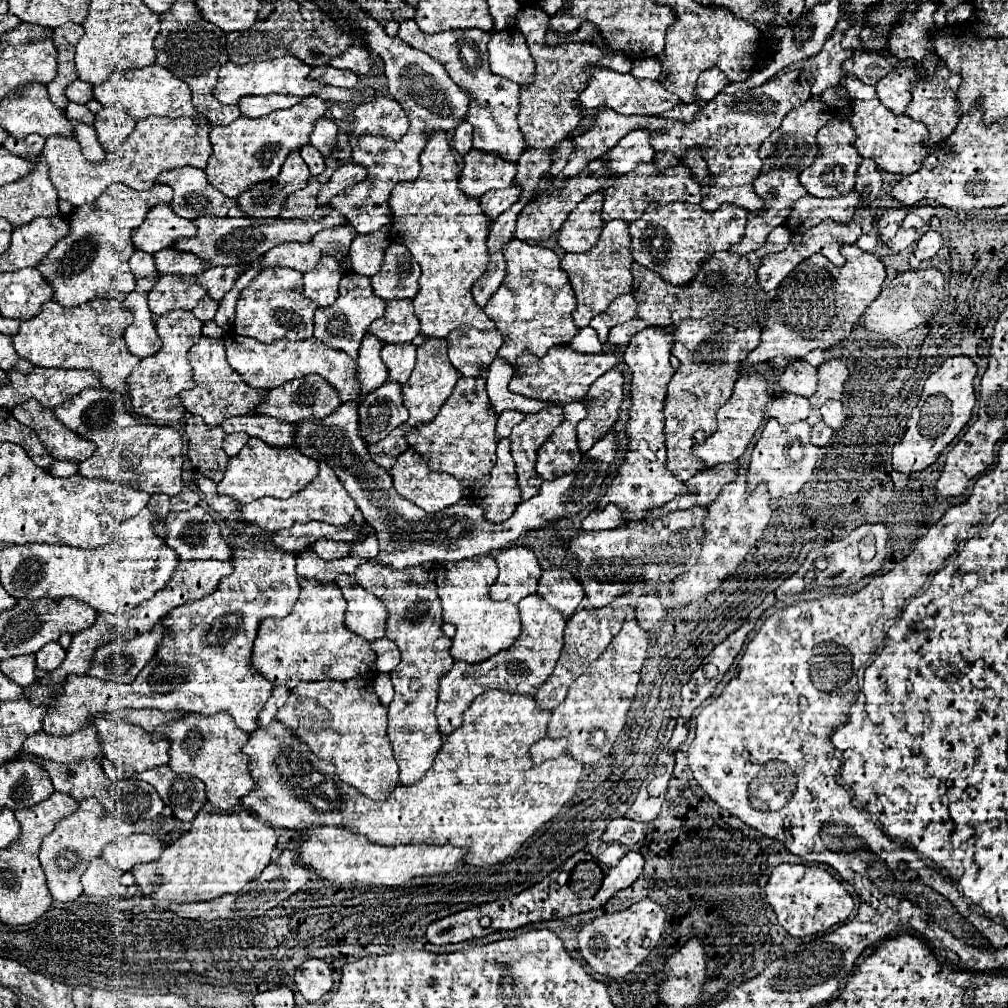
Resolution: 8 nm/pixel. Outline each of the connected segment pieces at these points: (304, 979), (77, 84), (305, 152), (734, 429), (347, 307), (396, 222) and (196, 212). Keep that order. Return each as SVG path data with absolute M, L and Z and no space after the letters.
M310 958L300 964L300 968L294 974L294 982L298 992L308 1002L320 1002L320 998L332 990L334 980L328 964L324 960Z
M74 80L68 88L66 88L66 98L70 102L76 104L86 104L92 100L92 84L86 84L82 80Z
M310 144L302 146L300 154L302 154L304 162L308 164L312 176L318 176L318 174L324 172L324 168L326 168L326 166L324 166L324 158L322 158L322 154L318 154L318 150L314 150L314 146L310 146Z
M744 374L734 384L732 398L718 410L718 432L714 436L710 436L708 440L704 440L702 444L694 446L694 454L700 460L704 460L708 466L734 462L734 460L744 456L752 436L756 434L756 430L760 428L760 424L764 420L778 418L780 424L794 424L794 422L806 420L808 414L810 414L808 398L802 398L802 396L796 396L796 394L790 394L790 392L780 392L778 396L774 396L768 390L766 380L762 376L758 376L758 374Z
M346 274L340 280L340 290L338 290L336 302L332 306L316 310L316 314L314 314L314 336L318 340L322 340L324 344L328 344L330 348L344 350L348 356L356 358L358 346L360 346L368 326L376 318L382 318L384 310L386 310L386 302L382 298L374 296L372 286L370 286L370 278L360 276L360 274Z
M424 130L428 134L426 148L420 154L420 174L414 182L400 182L390 196L390 208L392 208L392 228L390 238L398 240L408 246L414 260L422 268L420 276L420 292L414 298L414 314L420 320L420 334L422 336L438 336L446 338L448 332L460 326L472 326L478 330L494 330L496 324L484 314L482 308L472 298L472 284L484 274L488 266L488 250L486 250L486 238L488 238L488 218L482 214L482 208L478 200L466 198L458 190L458 176L460 166L454 160L454 154L450 150L450 142L446 138L444 130Z
M184 166L162 172L158 184L168 184L174 190L170 208L180 218L194 220L198 216L232 216L238 210L238 204L220 194L200 168Z

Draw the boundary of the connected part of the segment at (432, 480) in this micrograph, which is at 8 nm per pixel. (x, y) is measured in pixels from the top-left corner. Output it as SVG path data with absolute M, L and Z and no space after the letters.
M408 448L404 454L400 454L394 462L394 466L390 468L390 476L394 480L394 488L396 492L414 502L416 506L420 506L426 512L440 512L452 504L456 504L462 498L462 486L456 478L452 478L450 474L440 474L440 472L432 472L428 468L426 462L422 462L420 454L416 454L412 448Z

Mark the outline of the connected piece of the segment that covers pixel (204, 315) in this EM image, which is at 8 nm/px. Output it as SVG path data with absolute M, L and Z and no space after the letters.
M208 296L208 298L202 298L202 302L198 302L198 306L192 310L192 314L194 314L198 320L208 322L208 320L212 320L212 318L216 316L218 306L220 306L220 304Z

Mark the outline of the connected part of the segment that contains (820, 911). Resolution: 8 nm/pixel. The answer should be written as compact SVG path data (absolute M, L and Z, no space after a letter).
M780 864L772 870L766 884L766 898L776 912L782 928L794 938L824 934L848 920L854 902L846 888L826 870L804 864Z

